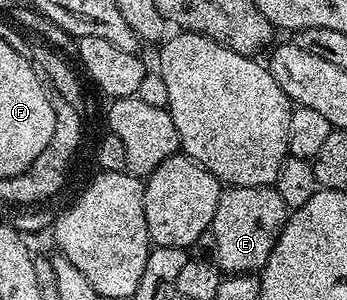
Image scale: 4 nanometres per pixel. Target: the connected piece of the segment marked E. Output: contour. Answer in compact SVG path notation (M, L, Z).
M233 186L224 189L217 200L217 212L213 216L209 231L215 238L215 260L220 271L232 274L262 271L264 264L269 260L269 252L273 252L273 244L277 244L288 217L289 211L285 200L281 200L274 186Z

